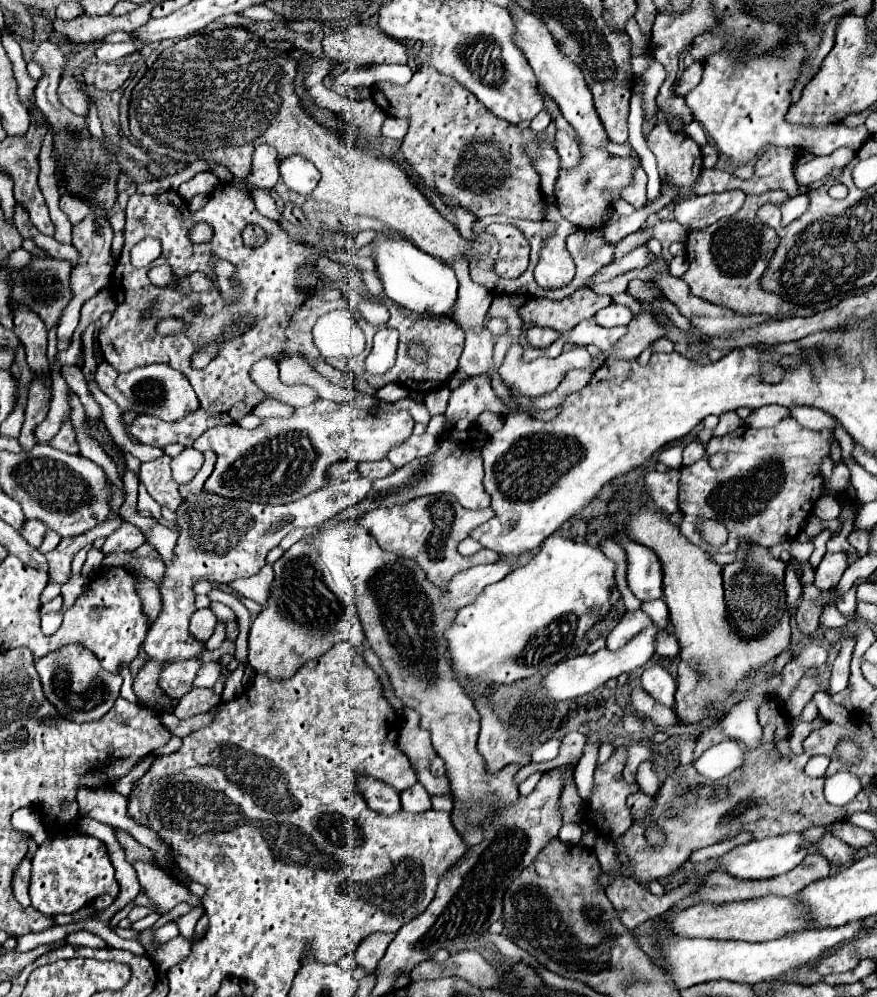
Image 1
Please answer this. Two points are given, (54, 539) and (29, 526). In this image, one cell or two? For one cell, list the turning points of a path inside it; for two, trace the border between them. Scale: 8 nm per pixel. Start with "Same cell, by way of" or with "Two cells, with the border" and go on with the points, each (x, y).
Two cells, with the border (38, 548), (40, 548), (45, 538), (45, 534), (49, 530)

